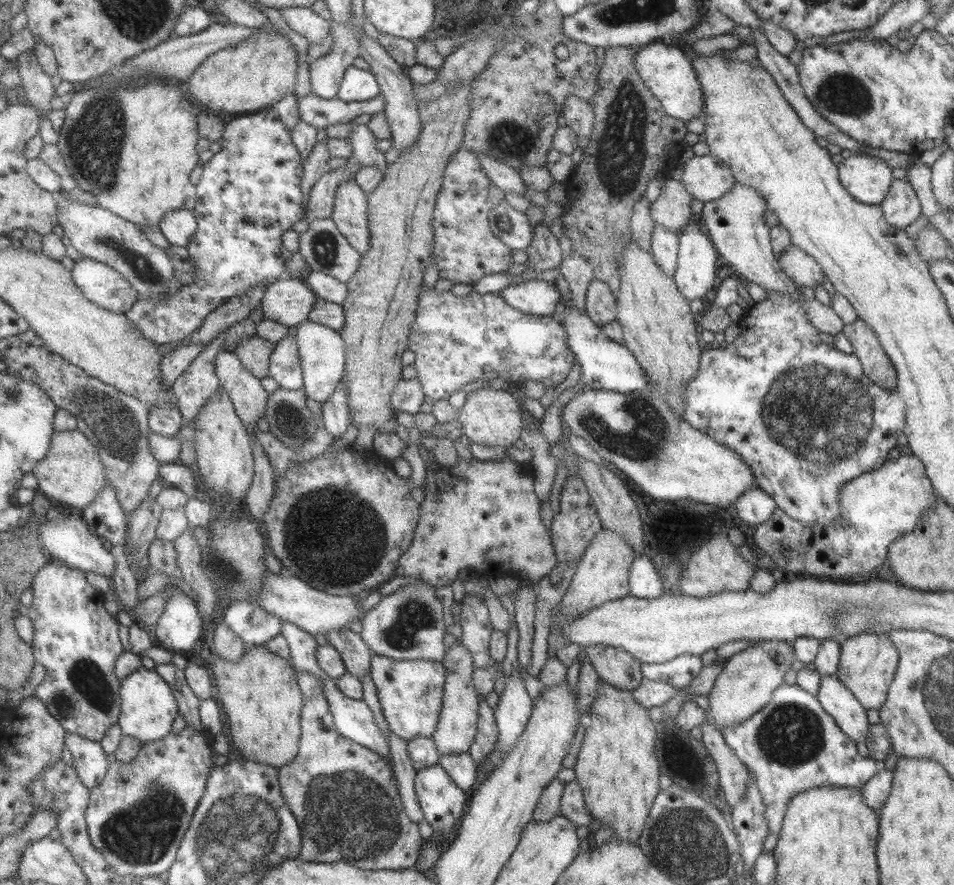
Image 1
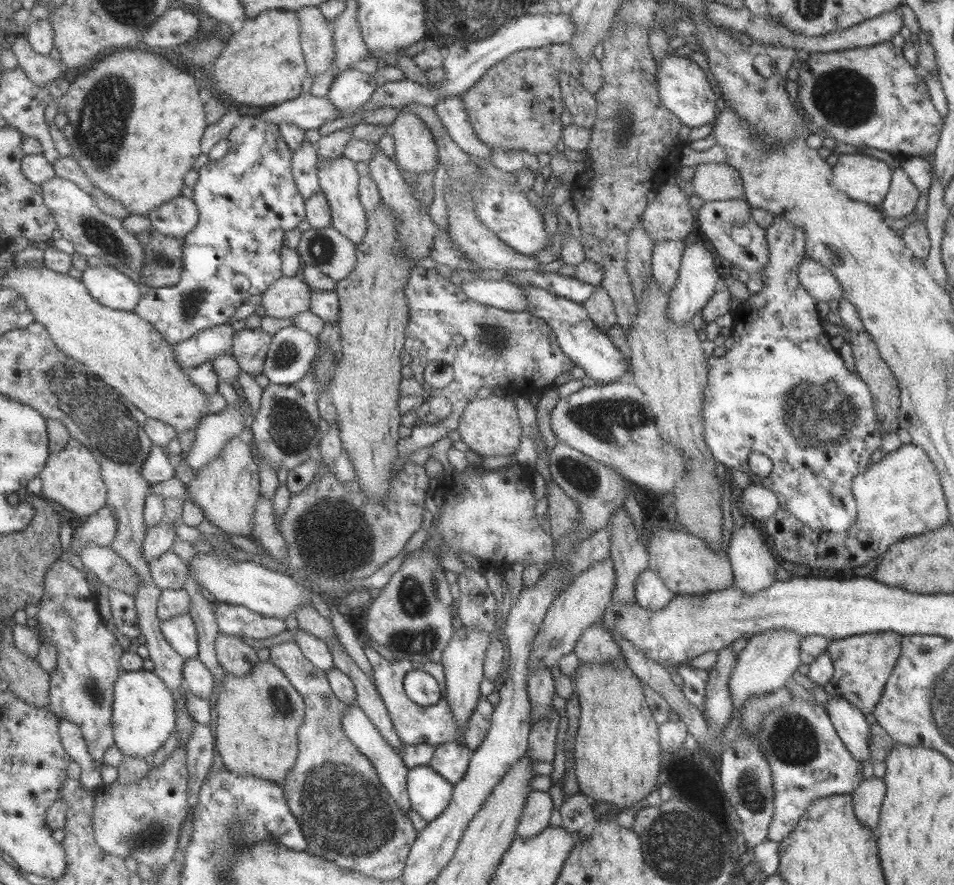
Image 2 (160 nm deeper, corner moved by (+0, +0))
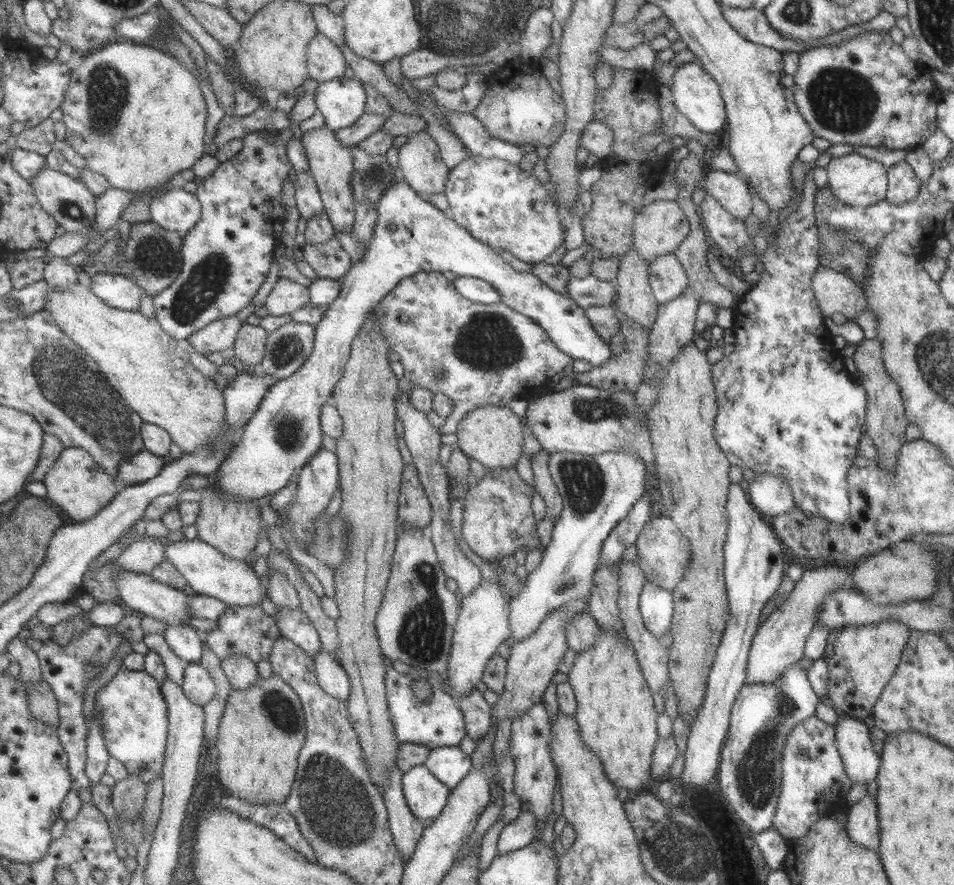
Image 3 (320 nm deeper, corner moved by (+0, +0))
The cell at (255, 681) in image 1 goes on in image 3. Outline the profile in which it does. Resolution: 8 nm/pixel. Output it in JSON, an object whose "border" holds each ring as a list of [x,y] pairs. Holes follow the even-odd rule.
{"border":[[[277,675],[258,676],[245,690],[232,688],[218,724],[215,744],[221,788],[249,804],[281,804],[294,781],[305,733],[300,699]]]}

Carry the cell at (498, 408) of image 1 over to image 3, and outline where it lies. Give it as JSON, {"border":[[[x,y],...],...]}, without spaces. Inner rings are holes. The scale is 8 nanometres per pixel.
{"border":[[[483,405],[471,410],[457,423],[454,432],[458,438],[456,446],[467,458],[473,458],[490,471],[515,468],[522,455],[524,443],[524,421],[515,416],[509,406]]]}

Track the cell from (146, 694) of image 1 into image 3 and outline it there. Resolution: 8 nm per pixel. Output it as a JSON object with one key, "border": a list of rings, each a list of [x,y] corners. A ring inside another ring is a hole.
{"border":[[[121,666],[112,679],[95,694],[97,717],[103,722],[104,737],[112,758],[121,761],[126,771],[140,778],[148,787],[160,774],[167,748],[168,715],[160,685],[143,670],[127,670]]]}

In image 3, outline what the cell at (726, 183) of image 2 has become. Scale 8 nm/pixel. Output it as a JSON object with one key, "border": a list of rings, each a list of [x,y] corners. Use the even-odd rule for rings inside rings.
{"border":[[[709,169],[700,186],[735,219],[744,220],[751,214],[751,194],[745,179],[735,173]]]}

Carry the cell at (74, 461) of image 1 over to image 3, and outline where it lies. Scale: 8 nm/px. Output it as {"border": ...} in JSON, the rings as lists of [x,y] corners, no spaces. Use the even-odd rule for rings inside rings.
{"border":[[[66,448],[53,469],[44,479],[47,497],[64,510],[75,522],[89,520],[97,516],[106,505],[113,502],[119,487],[113,482],[113,476],[96,461],[96,458],[83,448]]]}

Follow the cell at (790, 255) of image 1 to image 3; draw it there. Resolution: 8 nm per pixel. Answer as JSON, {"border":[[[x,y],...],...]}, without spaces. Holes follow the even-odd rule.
{"border":[[[818,266],[812,276],[811,286],[824,318],[839,312],[851,321],[867,309],[865,293],[846,274]]]}

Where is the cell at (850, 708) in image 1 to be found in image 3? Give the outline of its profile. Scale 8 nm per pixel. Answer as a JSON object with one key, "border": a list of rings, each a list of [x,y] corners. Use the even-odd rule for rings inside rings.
{"border":[[[850,716],[838,718],[834,726],[835,746],[845,774],[852,784],[871,782],[880,767],[880,755],[875,754],[867,726]]]}

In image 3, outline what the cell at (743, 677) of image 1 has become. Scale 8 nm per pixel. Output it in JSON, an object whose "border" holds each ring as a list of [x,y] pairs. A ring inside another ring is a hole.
{"border":[[[833,562],[804,570],[788,597],[757,627],[748,652],[744,683],[773,682],[788,666],[799,662],[804,655],[804,642],[817,621],[824,598],[850,580],[850,572]]]}

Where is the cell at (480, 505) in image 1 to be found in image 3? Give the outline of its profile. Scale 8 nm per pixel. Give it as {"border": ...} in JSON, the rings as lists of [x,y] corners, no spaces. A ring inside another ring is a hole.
{"border":[[[515,468],[500,469],[499,471],[485,471],[485,476],[481,481],[474,481],[468,486],[464,494],[462,507],[462,527],[461,537],[468,544],[469,548],[481,559],[485,561],[499,561],[503,556],[513,555],[513,553],[523,546],[523,551],[539,550],[543,552],[539,537],[535,533],[536,523],[531,512],[531,499],[534,496],[534,488],[521,481]]]}

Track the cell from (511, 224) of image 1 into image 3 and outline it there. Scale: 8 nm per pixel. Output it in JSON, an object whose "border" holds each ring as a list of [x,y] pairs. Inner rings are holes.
{"border":[[[471,155],[448,170],[445,186],[444,195],[449,206],[449,217],[465,228],[473,238],[494,251],[503,250],[517,260],[537,264],[549,258],[551,253],[562,243],[562,226],[558,205],[552,201],[549,187],[539,183],[532,171],[521,170],[518,164],[500,158]],[[537,203],[544,203],[541,213],[537,213],[533,209]]]}

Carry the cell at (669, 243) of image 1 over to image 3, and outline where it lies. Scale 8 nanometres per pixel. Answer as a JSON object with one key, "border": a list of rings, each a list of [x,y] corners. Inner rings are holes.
{"border":[[[674,253],[662,254],[648,263],[648,283],[658,304],[665,304],[683,294],[688,280]]]}

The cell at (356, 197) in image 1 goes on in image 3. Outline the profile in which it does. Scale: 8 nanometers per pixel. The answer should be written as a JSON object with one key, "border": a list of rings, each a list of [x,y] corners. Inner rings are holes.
{"border":[[[324,126],[304,133],[300,140],[308,160],[308,171],[318,188],[329,222],[335,231],[350,233],[354,221],[355,204],[350,187],[350,174],[353,170],[350,148],[341,146],[332,130]]]}

